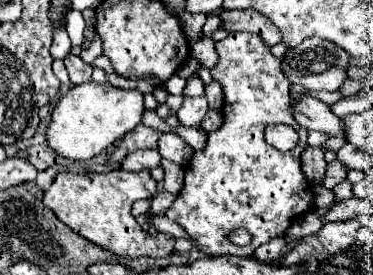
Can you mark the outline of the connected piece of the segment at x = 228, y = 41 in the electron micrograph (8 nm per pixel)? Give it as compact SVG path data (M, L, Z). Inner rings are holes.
M230 33L226 39L216 41L216 53L218 63L214 69L210 69L212 79L222 85L224 91L224 107L222 115L224 121L218 131L208 135L208 145L202 151L196 151L190 163L186 165L186 177L184 187L178 193L178 199L170 205L166 211L168 219L176 221L186 233L192 237L194 247L204 251L206 255L240 255L248 257L254 253L254 249L262 243L268 243L270 239L282 235L292 221L314 209L314 193L310 183L306 181L302 169L300 169L300 155L308 147L306 141L306 129L302 129L292 119L292 107L290 107L290 81L286 81L282 73L282 59L274 57L270 53L270 45L260 41L258 35L252 33ZM268 125L290 125L298 135L298 147L292 151L278 151L264 139L264 129ZM236 229L246 229L252 235L252 241L244 247L234 245L228 235Z

